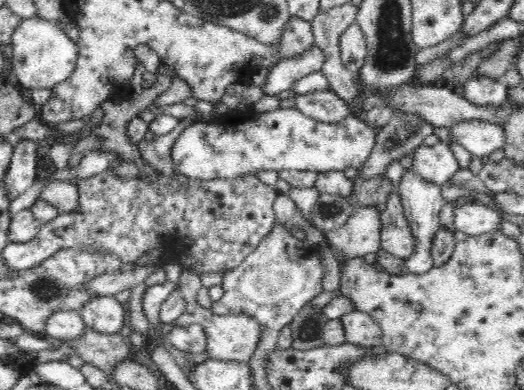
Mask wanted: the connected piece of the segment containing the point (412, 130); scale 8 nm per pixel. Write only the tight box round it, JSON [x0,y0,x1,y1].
[358,112,436,178]

